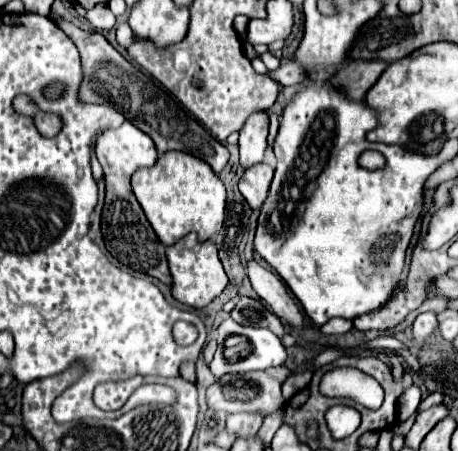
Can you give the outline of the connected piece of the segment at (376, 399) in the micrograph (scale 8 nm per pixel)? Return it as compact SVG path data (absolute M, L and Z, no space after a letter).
M337 367L328 371L322 377L319 389L326 397L350 398L369 409L379 409L383 403L381 385L373 377L352 367Z

